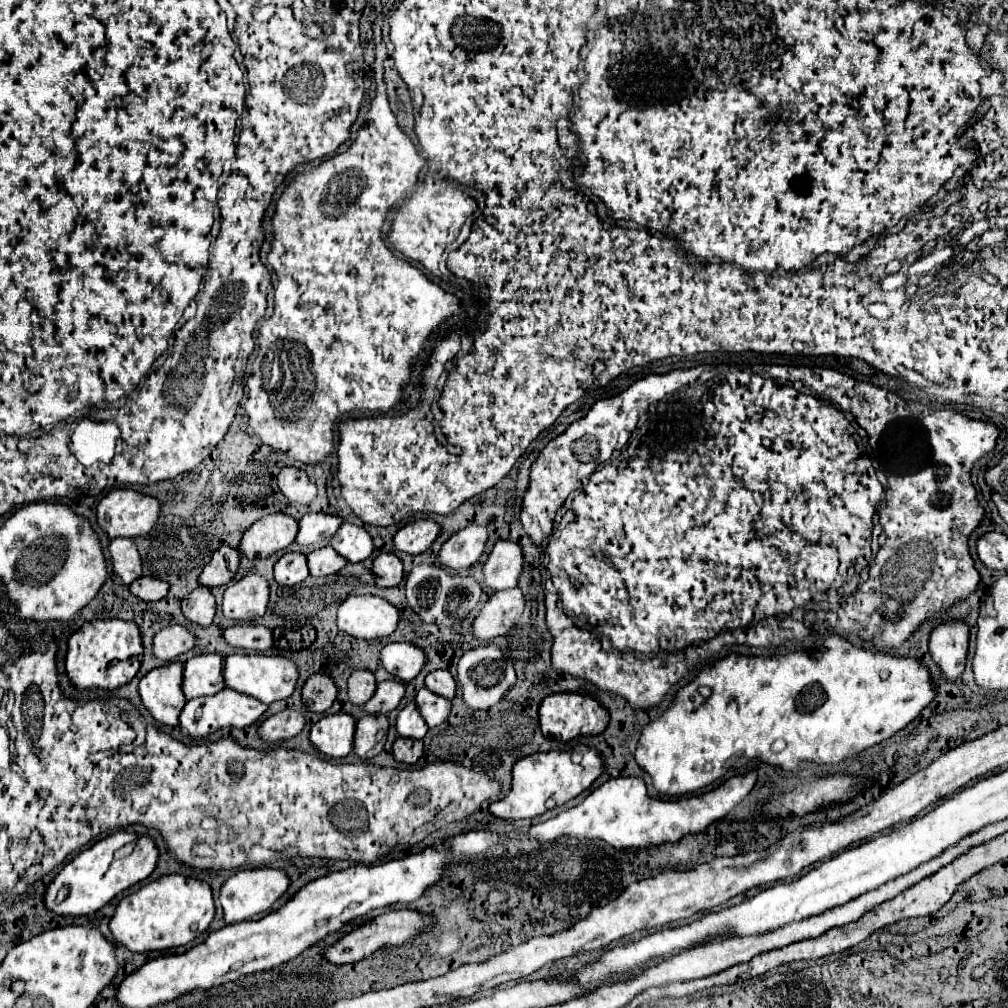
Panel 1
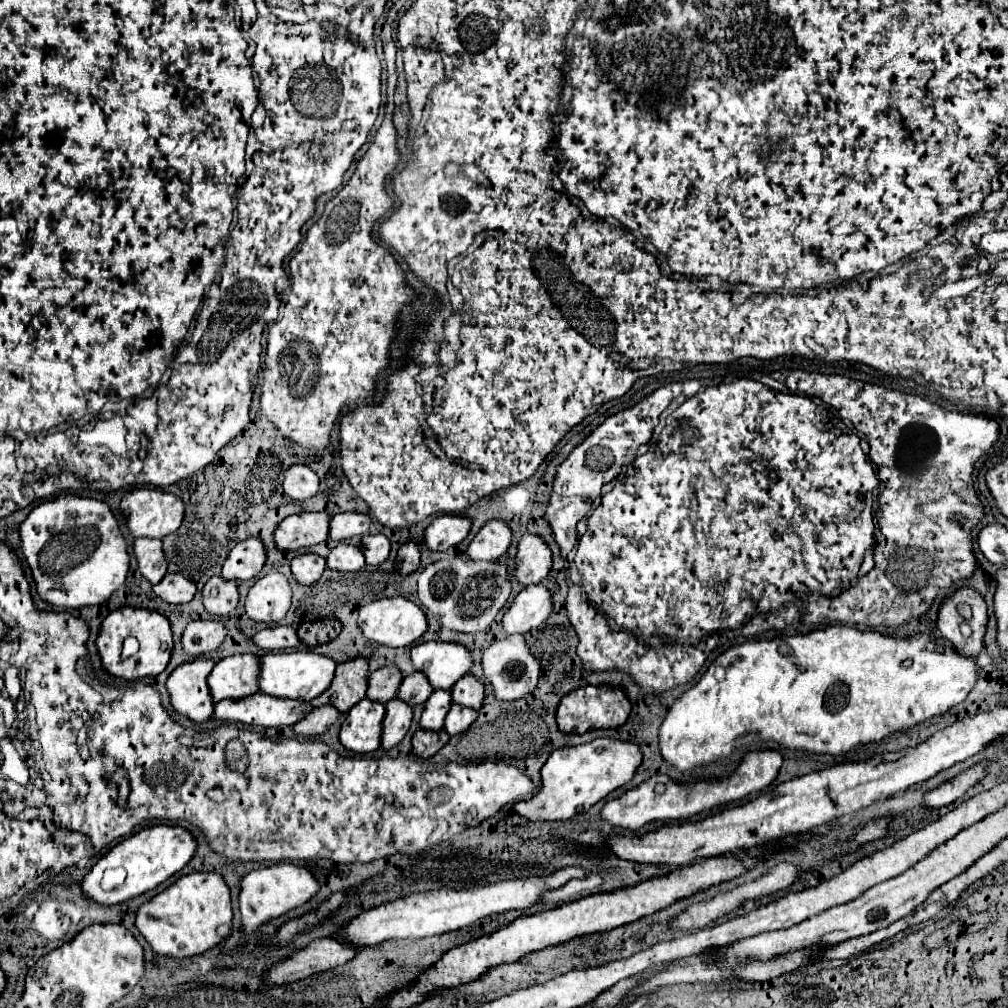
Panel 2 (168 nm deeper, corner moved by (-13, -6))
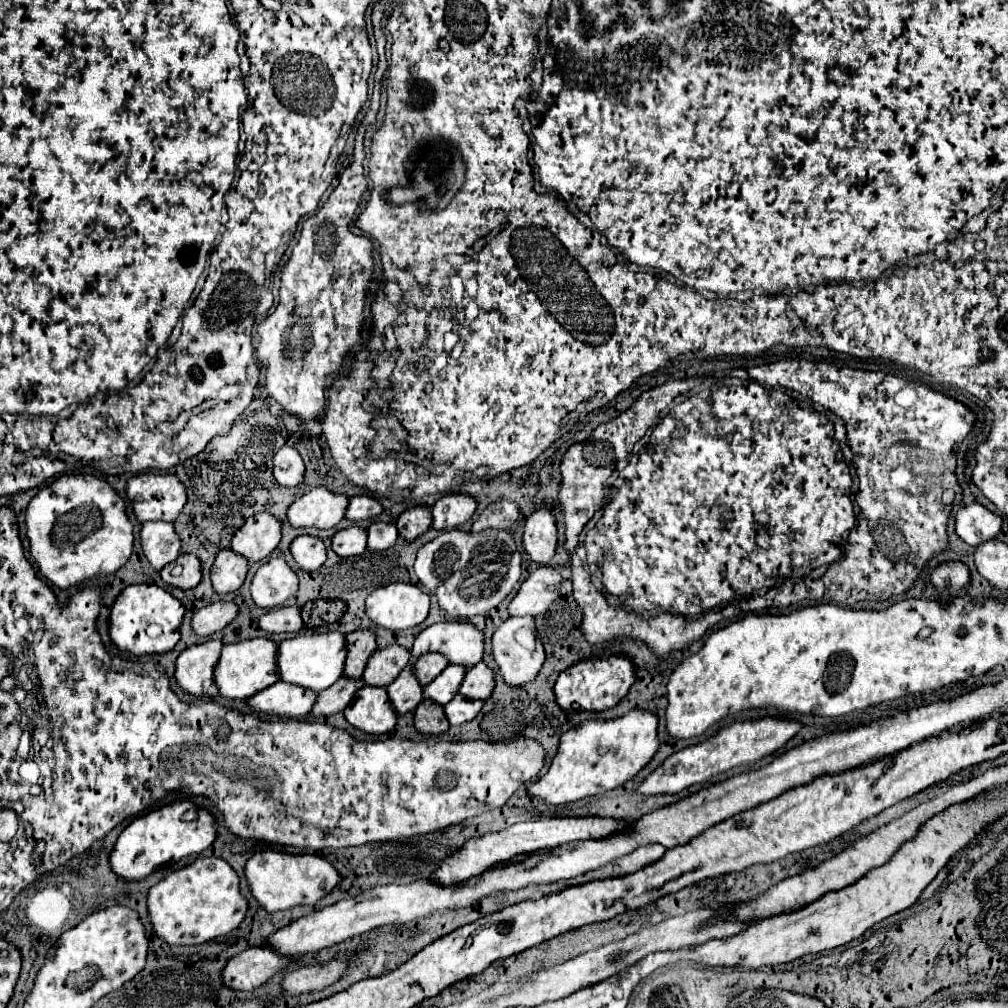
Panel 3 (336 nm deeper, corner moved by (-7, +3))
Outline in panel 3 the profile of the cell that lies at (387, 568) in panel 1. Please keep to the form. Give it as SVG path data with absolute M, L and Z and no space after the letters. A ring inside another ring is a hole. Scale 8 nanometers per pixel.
M413 506L413 508L407 508L405 512L401 512L401 516L397 518L395 522L399 534L405 538L405 540L415 540L417 536L421 536L423 532L429 530L431 526L431 508L429 506Z

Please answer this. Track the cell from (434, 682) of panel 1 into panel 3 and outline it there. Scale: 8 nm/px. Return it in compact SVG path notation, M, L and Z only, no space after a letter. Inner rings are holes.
M479 662L467 670L459 694L471 700L487 700L493 688L495 688L493 670L485 662Z

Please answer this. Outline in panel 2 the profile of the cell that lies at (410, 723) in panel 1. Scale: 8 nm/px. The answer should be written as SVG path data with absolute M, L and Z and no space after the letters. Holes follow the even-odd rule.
M443 689L433 691L431 697L425 701L425 709L423 709L423 715L419 719L419 729L441 731L449 705L451 705L451 693L449 691L443 691Z

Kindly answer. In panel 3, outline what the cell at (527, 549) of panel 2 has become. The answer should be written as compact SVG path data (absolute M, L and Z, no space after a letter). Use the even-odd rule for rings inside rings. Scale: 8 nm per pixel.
M549 508L535 510L525 524L523 548L537 564L547 564L557 548L557 524Z

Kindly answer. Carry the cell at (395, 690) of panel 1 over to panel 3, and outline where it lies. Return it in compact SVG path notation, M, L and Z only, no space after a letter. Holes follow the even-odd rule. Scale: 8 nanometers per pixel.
M427 652L423 656L419 656L419 660L415 662L415 676L419 680L419 684L427 686L431 684L445 668L449 666L449 660L437 652Z

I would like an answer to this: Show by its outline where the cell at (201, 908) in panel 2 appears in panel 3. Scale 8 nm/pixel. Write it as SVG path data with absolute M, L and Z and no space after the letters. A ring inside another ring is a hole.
M197 858L193 864L171 872L149 890L149 918L155 934L171 946L205 944L235 930L247 910L249 900L239 890L239 876L223 858Z

